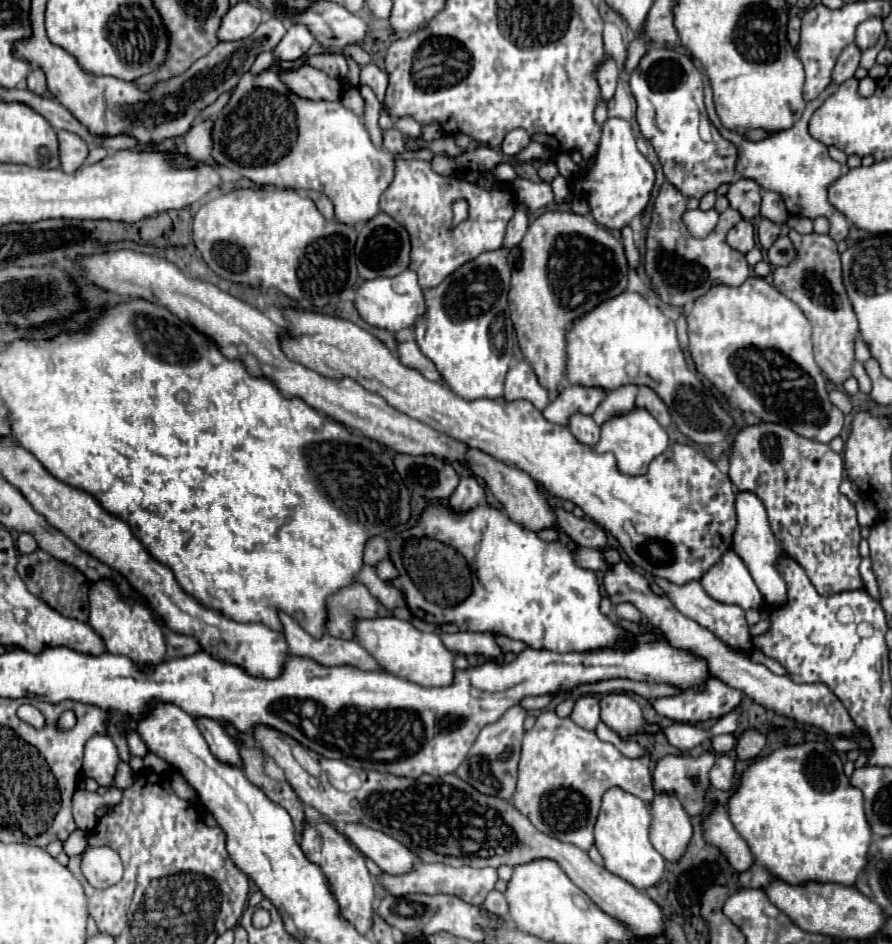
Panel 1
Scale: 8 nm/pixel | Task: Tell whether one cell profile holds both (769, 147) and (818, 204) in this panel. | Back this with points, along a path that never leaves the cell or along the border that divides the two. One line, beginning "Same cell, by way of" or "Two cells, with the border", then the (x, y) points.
Same cell, by way of (783, 169)

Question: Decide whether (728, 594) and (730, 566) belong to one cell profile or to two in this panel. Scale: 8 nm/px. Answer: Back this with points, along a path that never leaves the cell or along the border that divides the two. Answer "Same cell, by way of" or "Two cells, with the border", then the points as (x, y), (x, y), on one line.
Same cell, by way of (725, 590)

